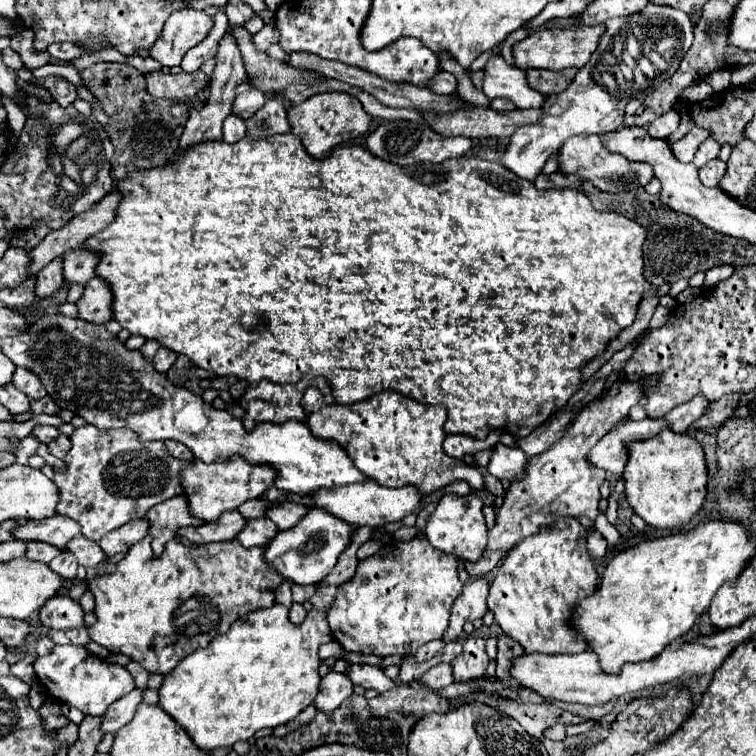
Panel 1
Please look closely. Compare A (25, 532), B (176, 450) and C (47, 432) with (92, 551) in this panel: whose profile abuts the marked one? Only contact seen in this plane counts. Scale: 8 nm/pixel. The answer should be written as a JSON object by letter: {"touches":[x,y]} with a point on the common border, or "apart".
{"A":{"touches":[71,539]},"B":"apart","C":"apart"}

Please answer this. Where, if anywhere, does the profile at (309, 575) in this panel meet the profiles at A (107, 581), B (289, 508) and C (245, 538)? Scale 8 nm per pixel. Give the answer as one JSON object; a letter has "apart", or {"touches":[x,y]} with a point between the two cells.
{"A":{"touches":[270,565]},"B":{"touches":[297,522]},"C":{"touches":[270,539]}}

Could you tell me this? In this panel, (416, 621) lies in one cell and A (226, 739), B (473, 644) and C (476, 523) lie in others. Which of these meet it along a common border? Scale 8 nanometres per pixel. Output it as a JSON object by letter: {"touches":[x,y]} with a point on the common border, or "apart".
{"A":{"touches":[328,626]},"B":"apart","C":{"touches":[441,550]}}

